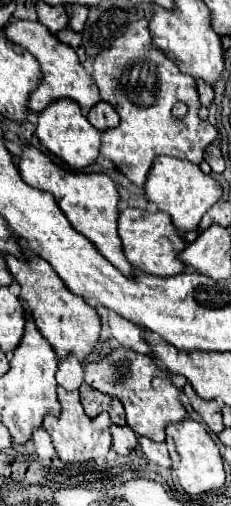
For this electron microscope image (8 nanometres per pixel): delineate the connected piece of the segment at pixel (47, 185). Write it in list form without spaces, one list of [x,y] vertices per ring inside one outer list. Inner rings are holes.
[[[24,146],[24,154],[20,158],[18,168],[20,168],[20,174],[26,184],[30,184],[32,188],[38,188],[38,190],[46,190],[56,198],[58,206],[70,220],[72,228],[76,232],[80,232],[82,236],[86,236],[110,264],[114,264],[124,276],[134,276],[134,268],[126,260],[126,256],[122,252],[122,242],[118,236],[118,216],[120,216],[118,200],[120,200],[120,196],[118,196],[118,190],[116,190],[116,184],[112,182],[112,178],[108,178],[106,174],[84,174],[84,172],[70,172],[70,170],[66,172],[64,168],[54,164],[46,154],[42,154],[40,150],[36,150],[32,146]]]

